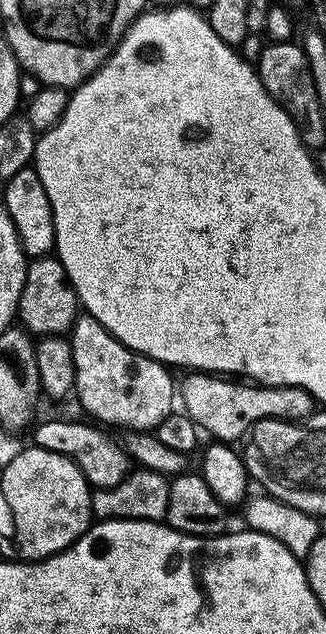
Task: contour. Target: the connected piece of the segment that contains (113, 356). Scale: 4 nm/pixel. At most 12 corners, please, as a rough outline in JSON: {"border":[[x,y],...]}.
{"border":[[94,317],[71,330],[75,397],[102,426],[156,430],[166,366]]}

